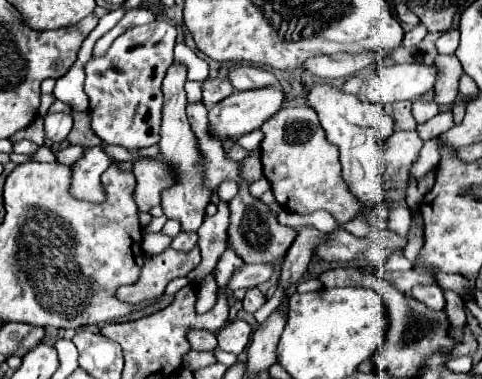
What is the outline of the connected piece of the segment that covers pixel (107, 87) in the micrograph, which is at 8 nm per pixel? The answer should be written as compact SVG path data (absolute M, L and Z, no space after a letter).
M167 20L135 26L121 34L105 56L91 58L85 64L85 92L91 100L91 128L105 144L119 144L133 152L159 142L163 108L161 82L167 68L173 64L175 36L177 30Z

